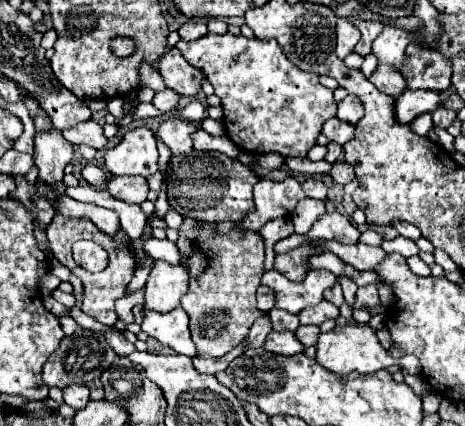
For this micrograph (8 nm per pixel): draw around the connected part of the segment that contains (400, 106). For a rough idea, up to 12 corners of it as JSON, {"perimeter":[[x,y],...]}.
{"perimeter":[[404,91],[394,101],[394,117],[408,125],[442,105],[438,91]]}

